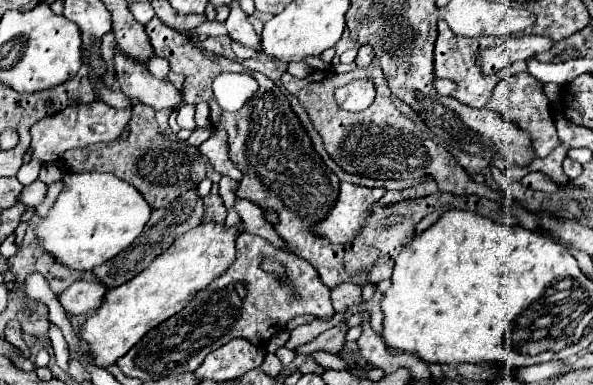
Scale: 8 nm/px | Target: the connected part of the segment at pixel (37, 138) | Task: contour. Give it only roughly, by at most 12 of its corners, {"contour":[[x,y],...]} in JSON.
{"contour":[[69,106],[31,128],[33,158],[113,142],[131,108]]}

